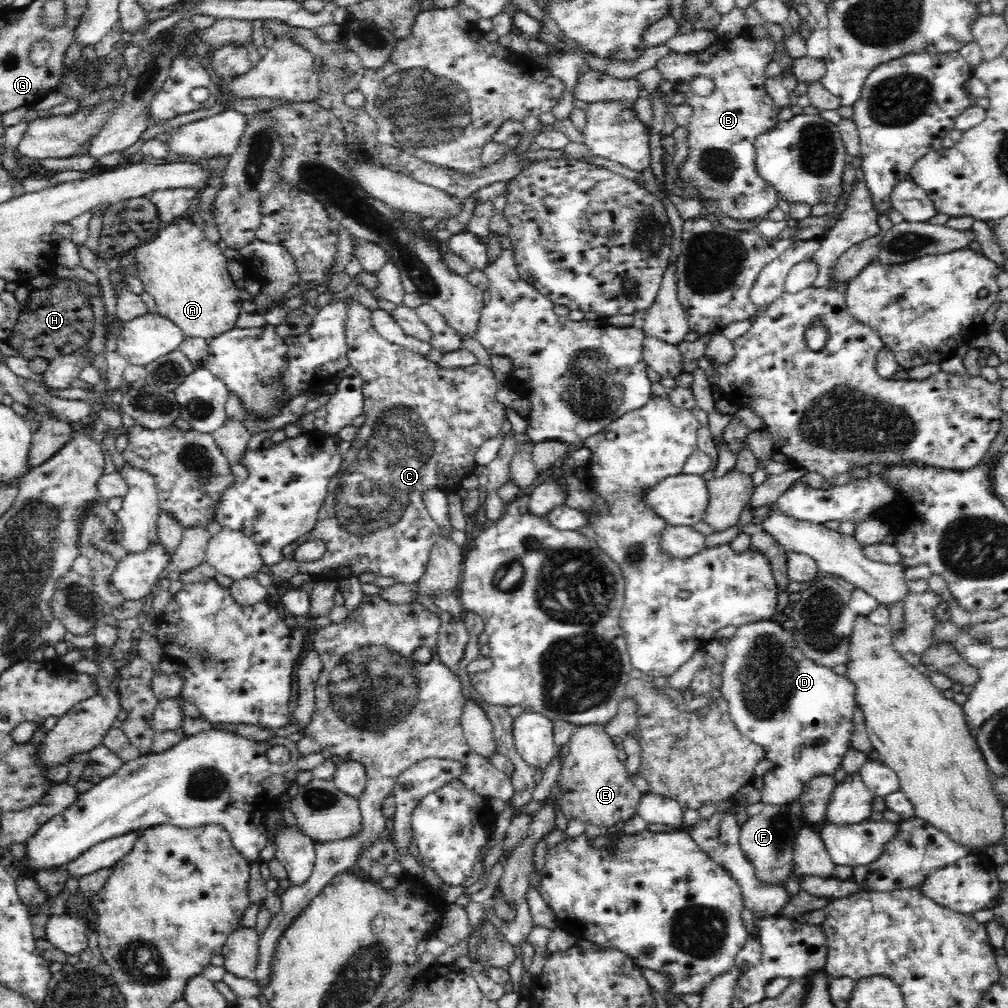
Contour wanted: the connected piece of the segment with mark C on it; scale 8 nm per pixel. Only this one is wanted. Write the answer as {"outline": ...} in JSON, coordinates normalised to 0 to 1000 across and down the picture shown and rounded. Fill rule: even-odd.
{"outline":[[[349,296],[349,300],[345,300],[341,319],[347,363],[357,370],[361,378],[360,411],[363,418],[354,425],[348,443],[338,450],[337,466],[325,482],[313,523],[304,532],[285,540],[281,544],[282,554],[264,563],[273,579],[285,579],[296,567],[305,567],[332,578],[337,574],[355,572],[360,567],[389,571],[393,578],[415,577],[424,564],[429,543],[438,532],[437,523],[421,500],[421,488],[428,485],[453,488],[460,475],[476,466],[471,453],[473,444],[490,435],[503,416],[502,404],[492,396],[492,389],[500,381],[492,377],[486,364],[474,359],[460,365],[435,364],[424,353],[382,337],[370,324],[368,312],[367,307]],[[310,534],[323,539],[321,552],[310,558],[292,556],[289,550],[293,543]]]}

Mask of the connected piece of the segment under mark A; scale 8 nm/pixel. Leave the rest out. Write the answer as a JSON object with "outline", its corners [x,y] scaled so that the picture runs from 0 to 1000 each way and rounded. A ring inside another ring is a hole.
{"outline":[[[187,215],[176,217],[172,222],[161,225],[160,230],[148,240],[131,248],[135,255],[137,278],[143,282],[143,289],[153,295],[153,310],[168,315],[183,331],[183,334],[210,337],[234,324],[236,314],[241,311],[237,287],[226,270],[226,256],[203,234],[202,227],[195,226]]]}

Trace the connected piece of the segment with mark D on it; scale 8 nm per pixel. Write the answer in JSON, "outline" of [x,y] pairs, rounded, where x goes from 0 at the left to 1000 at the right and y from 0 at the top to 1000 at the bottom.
{"outline":[[[766,614],[754,615],[731,622],[729,629],[723,633],[719,642],[721,643],[721,652],[717,657],[717,676],[714,685],[716,686],[716,691],[720,693],[720,697],[722,698],[724,713],[734,727],[758,743],[759,753],[766,756],[766,764],[761,765],[757,769],[759,780],[755,782],[755,795],[758,798],[767,799],[783,798],[785,795],[789,795],[793,792],[796,788],[797,780],[804,773],[812,769],[827,769],[829,762],[835,759],[840,745],[845,742],[844,728],[846,727],[846,711],[852,703],[849,697],[849,681],[845,676],[839,673],[839,671],[833,671],[833,669],[827,667],[825,663],[813,661],[800,652],[796,644],[790,640],[786,625],[778,624],[774,618],[770,618]]]}

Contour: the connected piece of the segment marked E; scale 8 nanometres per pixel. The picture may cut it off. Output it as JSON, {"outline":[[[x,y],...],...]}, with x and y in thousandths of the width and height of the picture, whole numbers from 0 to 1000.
{"outline":[[[583,718],[573,720],[563,736],[565,744],[563,750],[559,752],[559,760],[553,772],[557,780],[557,800],[560,811],[576,813],[580,818],[588,817],[591,819],[607,820],[614,815],[619,815],[633,810],[633,797],[637,787],[631,782],[629,776],[620,762],[620,758],[613,754],[613,744],[605,729],[600,726],[600,720],[595,718]]]}

